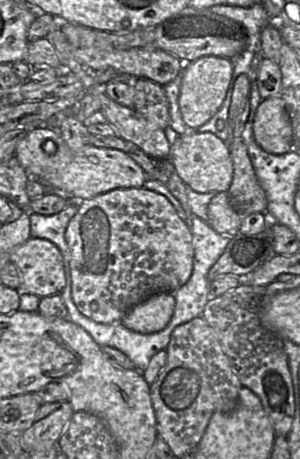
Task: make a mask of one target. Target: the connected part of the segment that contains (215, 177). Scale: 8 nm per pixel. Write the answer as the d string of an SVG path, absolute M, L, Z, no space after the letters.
M188 129L184 134L180 135L177 140L171 145L170 148L170 154L168 156L168 159L173 163L173 165L176 168L176 171L180 178L183 180L183 182L188 185L191 189L198 193L211 193L211 192L227 192L233 179L233 174L234 174L234 165L233 165L233 159L232 159L232 154L230 151L229 145L222 139L220 139L218 136L213 134L212 132L203 132L203 133L198 133L195 132L197 130L193 129Z

